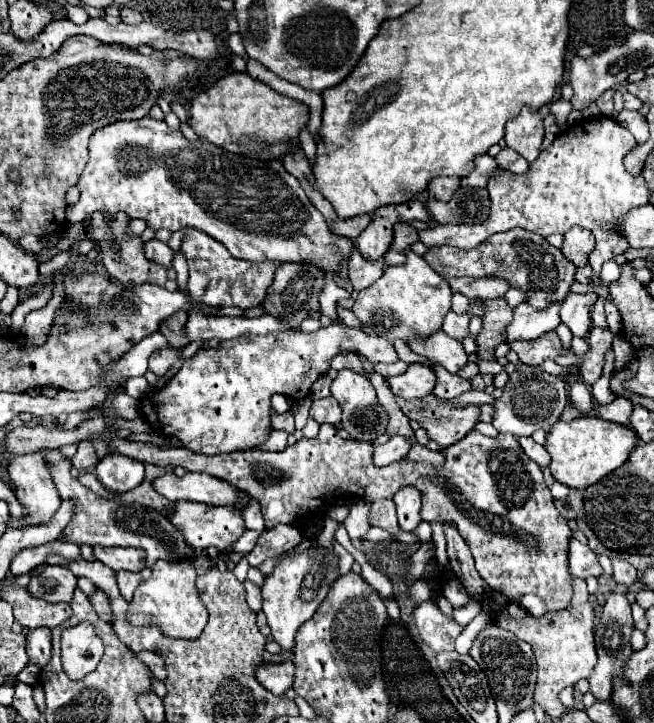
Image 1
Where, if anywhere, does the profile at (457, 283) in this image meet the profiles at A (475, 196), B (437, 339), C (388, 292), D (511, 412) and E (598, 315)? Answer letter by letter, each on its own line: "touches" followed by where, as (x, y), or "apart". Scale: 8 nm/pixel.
A: apart
B: apart
C: touches (450, 286)
D: apart
E: apart

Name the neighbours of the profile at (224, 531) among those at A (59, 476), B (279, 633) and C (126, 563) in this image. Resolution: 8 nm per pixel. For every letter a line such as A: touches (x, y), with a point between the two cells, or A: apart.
A: touches (183, 535)
B: apart
C: apart

